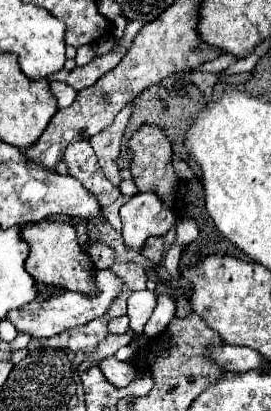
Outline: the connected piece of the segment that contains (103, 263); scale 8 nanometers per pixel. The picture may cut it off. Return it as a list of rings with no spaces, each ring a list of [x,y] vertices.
[[[95,243],[95,245],[87,247],[87,253],[91,255],[95,269],[109,269],[113,263],[113,249],[107,245]]]

